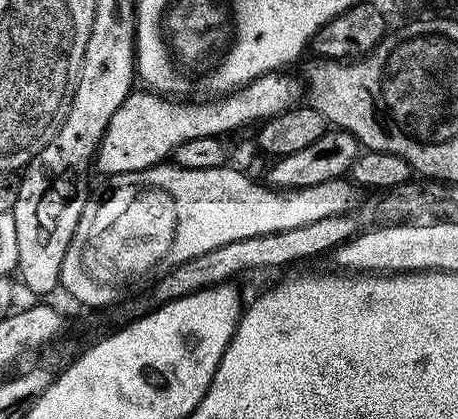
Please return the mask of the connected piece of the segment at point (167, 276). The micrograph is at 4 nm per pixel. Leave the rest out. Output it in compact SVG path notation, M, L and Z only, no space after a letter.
M355 213L339 214L338 216L330 216L326 220L318 220L315 224L308 224L306 228L292 228L290 232L276 232L267 234L266 236L250 236L246 240L234 240L234 244L222 244L222 248L214 248L210 252L206 252L197 258L186 260L182 264L178 264L172 270L167 270L161 274L159 278L151 283L153 303L163 304L165 302L173 302L187 294L193 294L199 290L205 290L210 286L222 286L231 283L232 278L236 278L239 274L244 274L247 270L260 270L263 266L288 266L291 262L300 262L303 258L316 258L319 254L335 251L337 246L341 246L343 242L348 242L361 233L362 225L356 219Z

